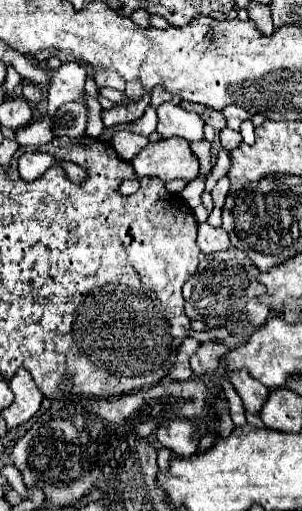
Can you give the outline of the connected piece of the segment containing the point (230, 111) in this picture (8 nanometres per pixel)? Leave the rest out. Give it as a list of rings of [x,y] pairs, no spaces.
[[[228,105],[222,113],[224,113],[226,121],[228,121],[228,127],[234,129],[234,131],[238,131],[240,125],[242,125],[242,121],[246,121],[250,117],[248,111],[242,109],[242,107],[238,107],[238,105]]]

